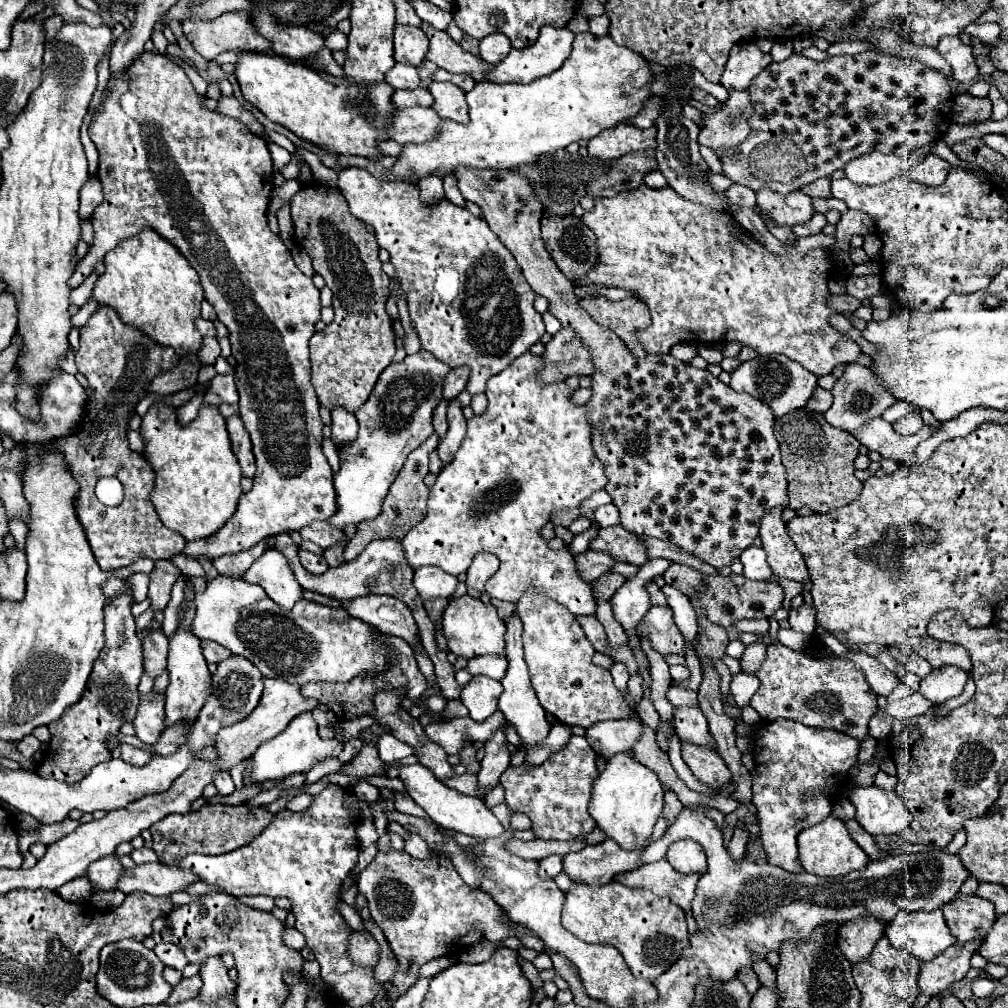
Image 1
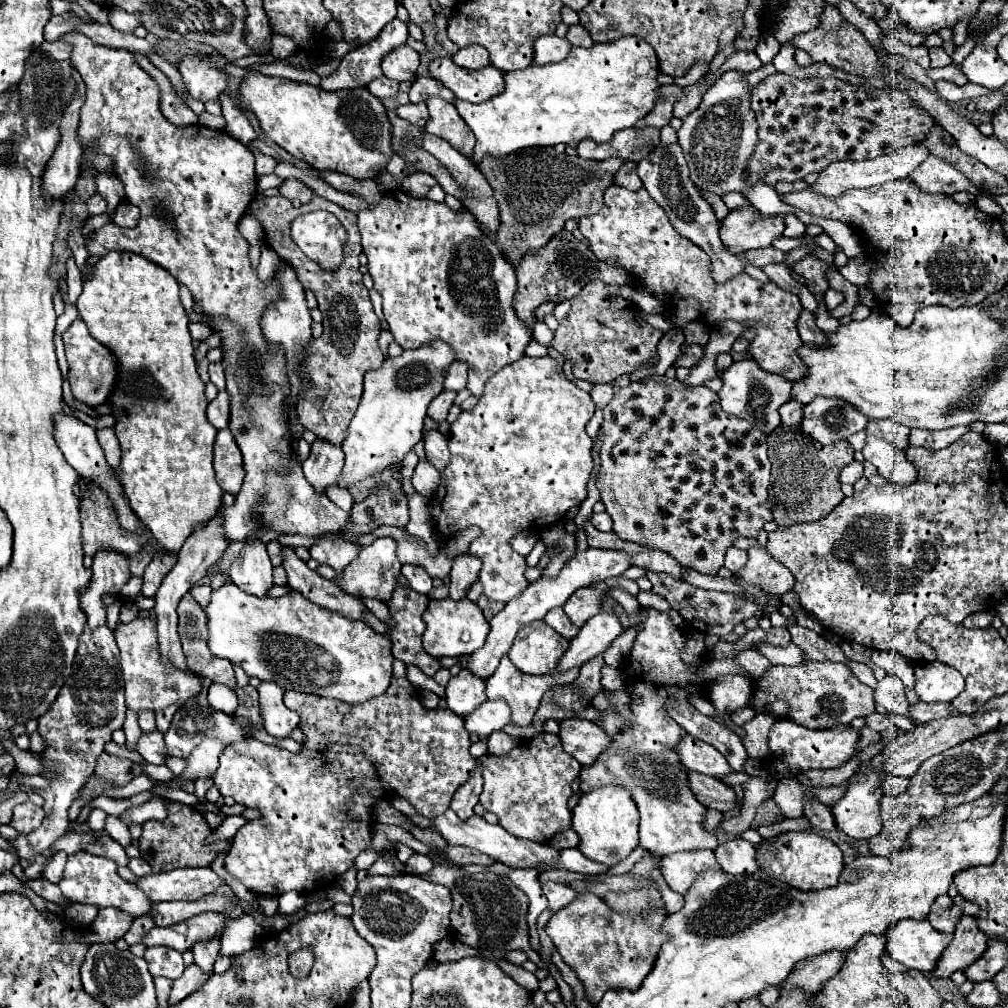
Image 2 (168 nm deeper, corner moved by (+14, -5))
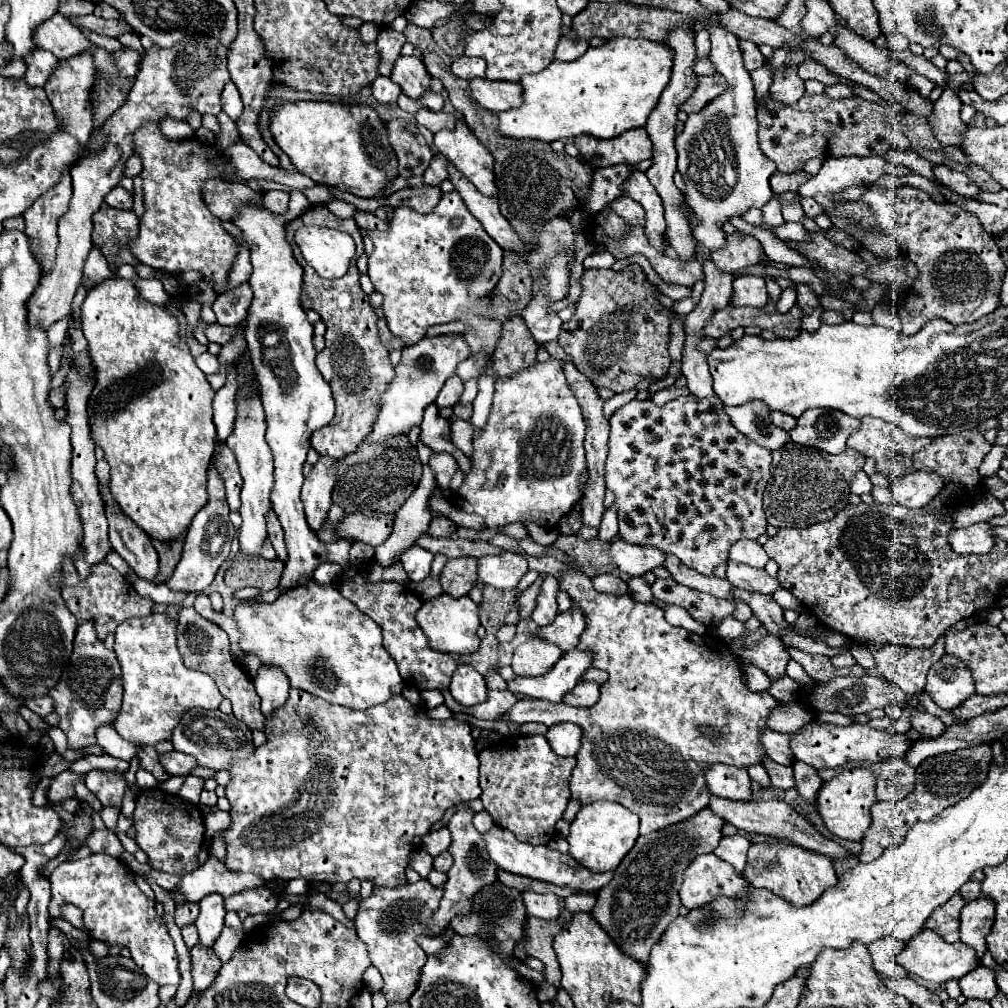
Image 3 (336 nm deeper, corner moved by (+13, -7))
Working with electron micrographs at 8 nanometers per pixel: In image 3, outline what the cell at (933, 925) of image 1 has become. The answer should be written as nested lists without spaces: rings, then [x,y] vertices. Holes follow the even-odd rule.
[[[923,929],[919,935],[915,935],[913,939],[909,939],[901,951],[901,955],[897,957],[897,961],[903,965],[903,969],[907,969],[911,975],[919,975],[925,981],[931,983],[945,983],[947,979],[961,979],[965,973],[969,973],[971,969],[977,967],[977,955],[975,951],[971,951],[969,945],[957,941],[957,943],[945,943],[935,931],[931,929]]]

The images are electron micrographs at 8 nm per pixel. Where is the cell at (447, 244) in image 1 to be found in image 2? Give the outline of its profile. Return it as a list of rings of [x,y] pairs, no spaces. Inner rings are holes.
[[[392,189],[384,199],[366,211],[358,213],[362,229],[362,245],[368,257],[368,273],[374,279],[374,289],[380,289],[384,299],[384,319],[402,349],[418,349],[430,339],[442,339],[456,351],[456,359],[470,365],[468,389],[474,395],[484,393],[486,381],[504,365],[514,363],[524,355],[524,347],[532,341],[532,327],[518,319],[512,299],[516,293],[514,267],[504,259],[492,239],[476,227],[476,219],[466,209],[452,211],[446,203],[410,197],[402,189]]]

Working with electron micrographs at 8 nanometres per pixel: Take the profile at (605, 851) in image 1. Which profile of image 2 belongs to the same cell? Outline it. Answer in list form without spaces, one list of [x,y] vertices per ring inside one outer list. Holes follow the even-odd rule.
[[[550,881],[542,885],[542,895],[548,899],[548,909],[552,913],[560,911],[568,903],[572,903],[574,897],[576,897],[574,889],[570,889],[568,885],[564,885],[564,883],[550,883]]]

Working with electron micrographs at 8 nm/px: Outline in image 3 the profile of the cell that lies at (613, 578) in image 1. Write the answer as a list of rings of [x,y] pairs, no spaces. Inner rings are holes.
[[[571,607],[565,613],[559,613],[551,625],[539,627],[537,635],[563,647],[563,651],[569,651],[571,647],[579,645],[579,637],[583,631],[585,631],[585,613],[579,607]]]

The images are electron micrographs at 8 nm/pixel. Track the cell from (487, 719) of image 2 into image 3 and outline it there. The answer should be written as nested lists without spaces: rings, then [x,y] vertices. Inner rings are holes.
[[[569,571],[559,583],[563,591],[571,595],[573,605],[585,611],[587,627],[581,635],[581,647],[595,653],[593,667],[605,669],[609,673],[607,683],[603,683],[601,699],[587,709],[575,709],[565,703],[545,703],[545,701],[517,701],[511,705],[499,721],[511,721],[517,725],[535,721],[547,727],[571,721],[583,727],[583,743],[577,753],[577,767],[571,775],[571,797],[579,799],[583,805],[609,799],[617,801],[641,819],[641,835],[663,831],[685,819],[691,819],[701,809],[709,805],[711,793],[703,779],[703,767],[707,763],[729,763],[737,767],[749,767],[761,763],[765,749],[759,743],[759,733],[765,729],[767,715],[779,705],[775,697],[767,691],[753,693],[741,679],[741,665],[731,659],[727,643],[721,639],[711,641],[709,637],[699,637],[687,629],[673,627],[665,621],[663,611],[655,605],[637,603],[631,595],[605,595],[597,593],[591,579],[581,571]],[[705,727],[721,731],[721,739],[713,741]]]

